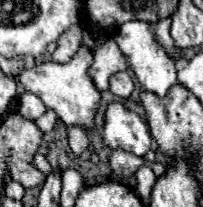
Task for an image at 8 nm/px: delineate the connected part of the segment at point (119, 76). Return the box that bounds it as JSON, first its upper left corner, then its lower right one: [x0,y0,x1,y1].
[110,71,134,99]

